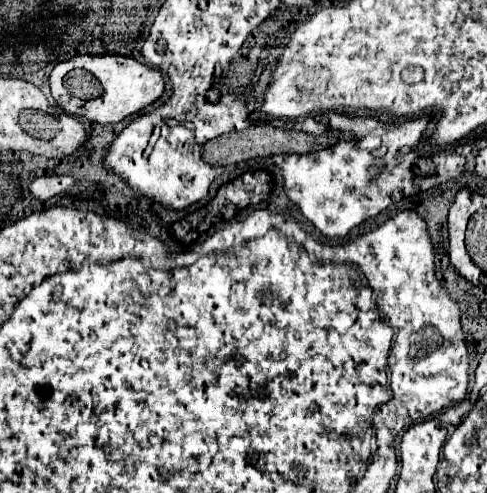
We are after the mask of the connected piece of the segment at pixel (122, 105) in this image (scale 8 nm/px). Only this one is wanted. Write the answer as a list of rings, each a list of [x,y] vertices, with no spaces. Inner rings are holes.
[[[77,54],[65,62],[57,62],[51,76],[49,76],[49,88],[51,88],[51,94],[53,98],[57,100],[57,106],[67,112],[67,114],[73,114],[73,116],[81,116],[81,118],[87,118],[91,122],[101,122],[101,124],[107,124],[107,122],[121,122],[123,118],[143,110],[145,106],[153,104],[161,94],[163,94],[163,76],[157,68],[149,68],[133,58],[127,58],[127,56],[119,56],[119,54]],[[73,68],[85,68],[89,70],[95,78],[101,80],[103,84],[103,90],[105,94],[99,96],[99,98],[93,98],[93,100],[75,100],[75,102],[61,102],[61,80],[67,72],[71,72]]]

